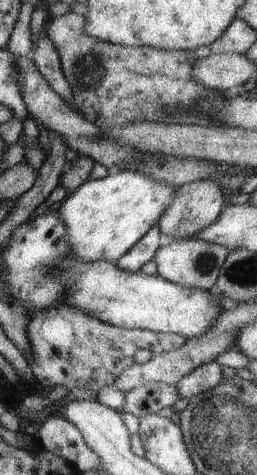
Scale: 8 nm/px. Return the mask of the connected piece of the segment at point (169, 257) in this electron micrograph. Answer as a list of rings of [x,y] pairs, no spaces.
[[[200,238],[169,239],[163,241],[164,245],[156,250],[153,261],[158,265],[159,276],[179,286],[196,286],[202,290],[210,291],[218,279],[219,269],[228,258],[230,250],[212,242],[205,242]]]

